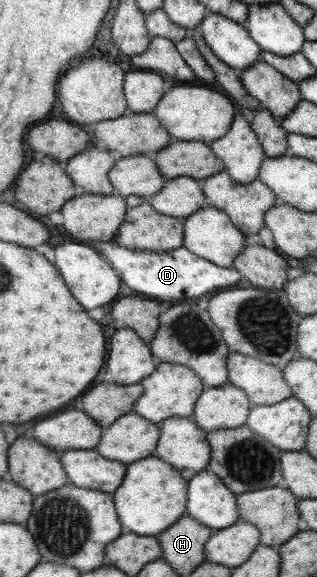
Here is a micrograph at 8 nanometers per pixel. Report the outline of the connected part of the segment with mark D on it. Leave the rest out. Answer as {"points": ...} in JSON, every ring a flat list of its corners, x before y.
{"points":[[115,240,106,244,104,242,86,242,86,244,98,250,128,288,150,298,160,298,160,300,198,298,206,292,236,284,241,276,233,266,230,268,216,266,204,258,191,254,183,247,166,252,148,252,148,250,126,250]]}

